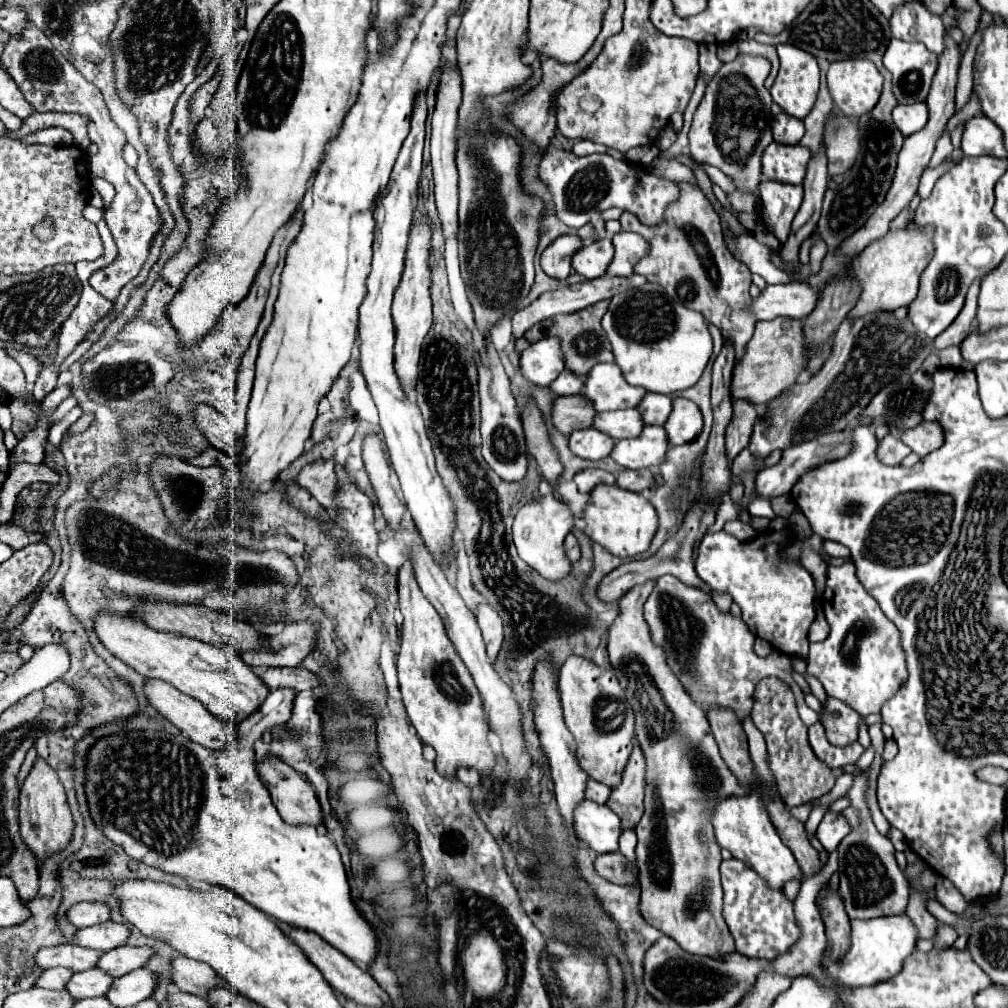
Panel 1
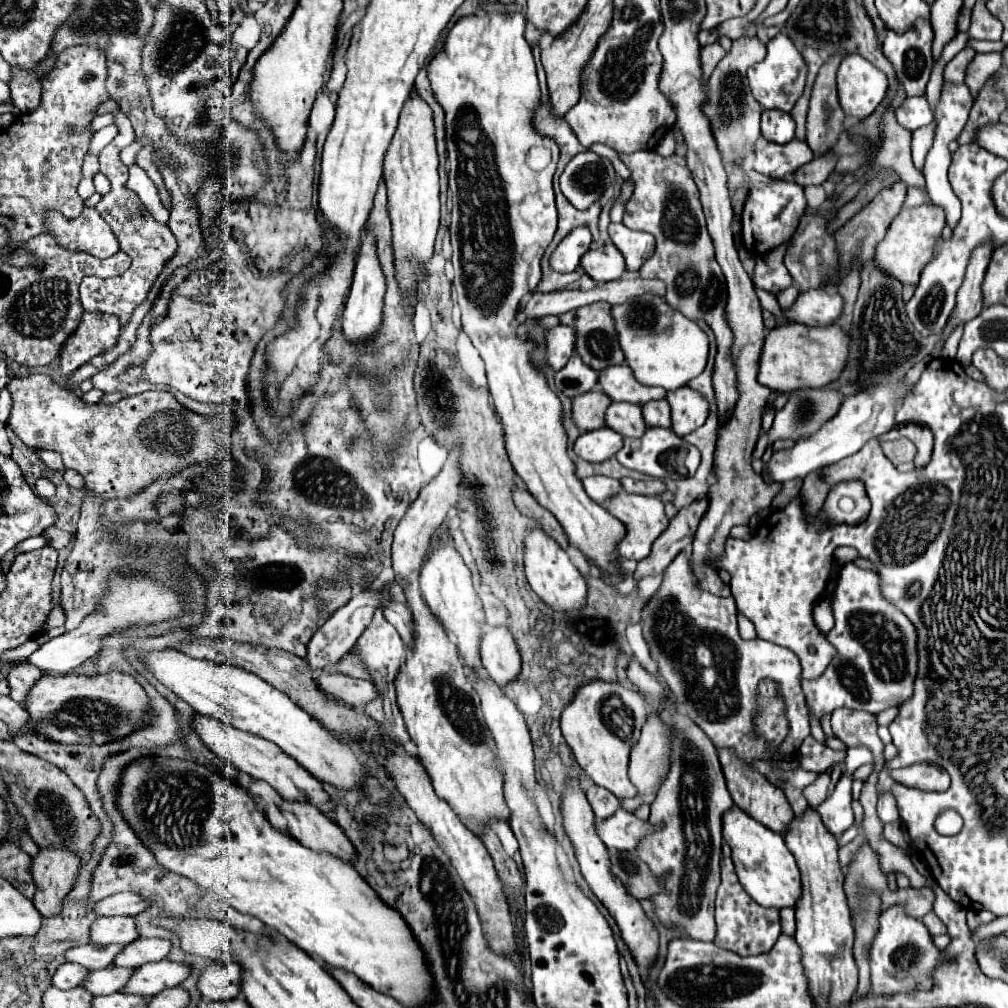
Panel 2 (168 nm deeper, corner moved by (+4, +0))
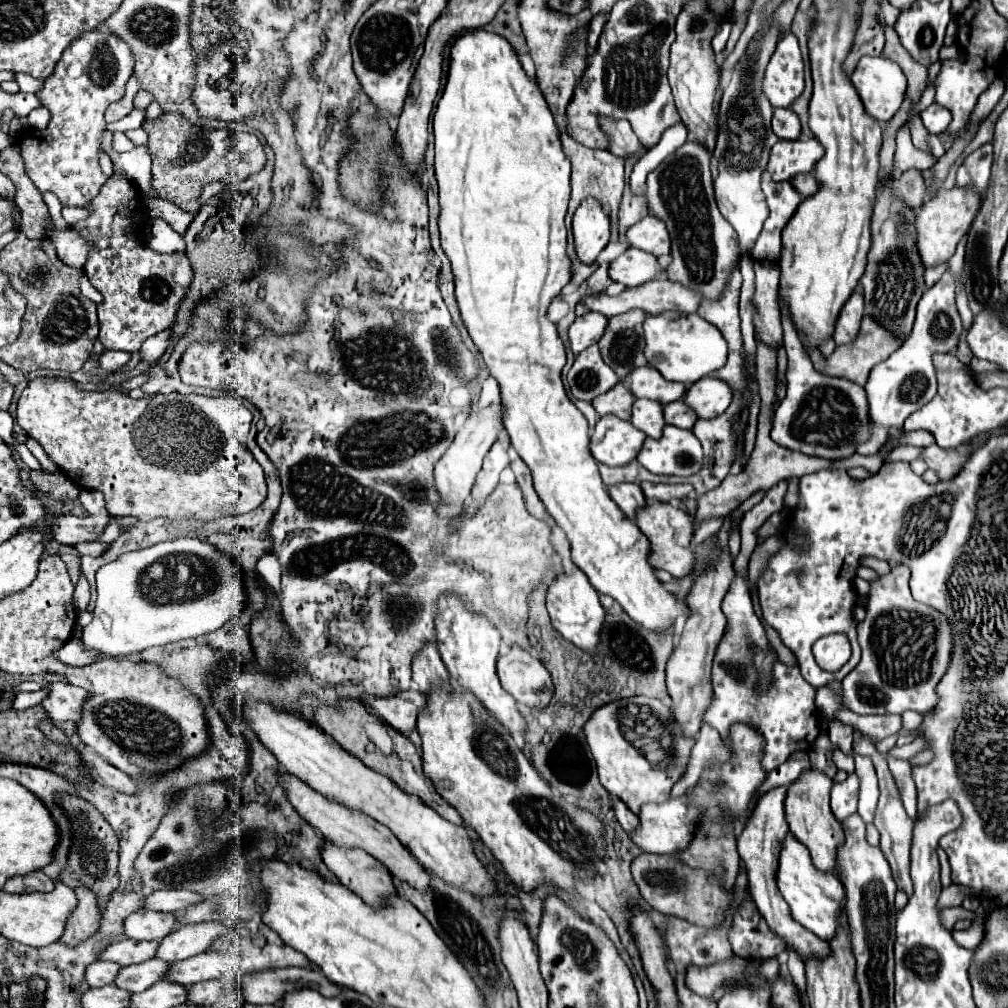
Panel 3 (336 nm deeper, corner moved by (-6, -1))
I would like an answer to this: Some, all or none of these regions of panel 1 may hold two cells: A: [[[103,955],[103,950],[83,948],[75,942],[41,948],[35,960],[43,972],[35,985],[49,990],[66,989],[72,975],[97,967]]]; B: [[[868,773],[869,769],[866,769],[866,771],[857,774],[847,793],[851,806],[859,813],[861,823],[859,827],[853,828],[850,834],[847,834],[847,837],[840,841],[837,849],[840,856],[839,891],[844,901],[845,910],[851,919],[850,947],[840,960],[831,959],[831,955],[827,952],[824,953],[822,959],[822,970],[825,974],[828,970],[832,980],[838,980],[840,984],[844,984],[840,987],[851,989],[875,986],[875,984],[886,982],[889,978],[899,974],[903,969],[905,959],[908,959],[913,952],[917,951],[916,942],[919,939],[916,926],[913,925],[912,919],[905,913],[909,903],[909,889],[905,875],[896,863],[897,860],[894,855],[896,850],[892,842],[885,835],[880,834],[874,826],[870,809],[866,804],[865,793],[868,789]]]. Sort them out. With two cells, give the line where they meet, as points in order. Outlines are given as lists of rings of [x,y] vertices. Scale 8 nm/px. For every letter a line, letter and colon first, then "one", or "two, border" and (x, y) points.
A: two, border (43, 970), (48, 967), (65, 966), (75, 972)
B: two, border (905, 913), (867, 919), (851, 919)

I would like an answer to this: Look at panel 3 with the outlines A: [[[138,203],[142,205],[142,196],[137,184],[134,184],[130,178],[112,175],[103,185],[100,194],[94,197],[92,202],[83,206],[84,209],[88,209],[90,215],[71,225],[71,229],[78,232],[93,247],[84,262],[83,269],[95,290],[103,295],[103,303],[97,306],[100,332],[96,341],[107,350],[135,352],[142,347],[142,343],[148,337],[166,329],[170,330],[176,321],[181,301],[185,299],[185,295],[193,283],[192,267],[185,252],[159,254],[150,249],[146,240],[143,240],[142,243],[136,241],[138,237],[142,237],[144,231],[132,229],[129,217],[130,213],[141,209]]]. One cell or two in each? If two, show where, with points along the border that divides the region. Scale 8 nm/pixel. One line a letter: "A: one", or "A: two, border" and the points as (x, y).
A: one

